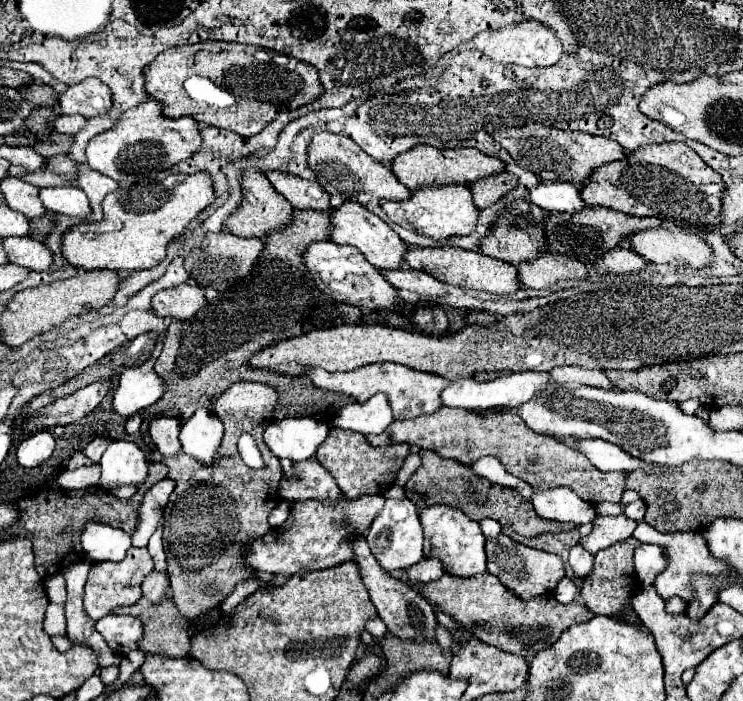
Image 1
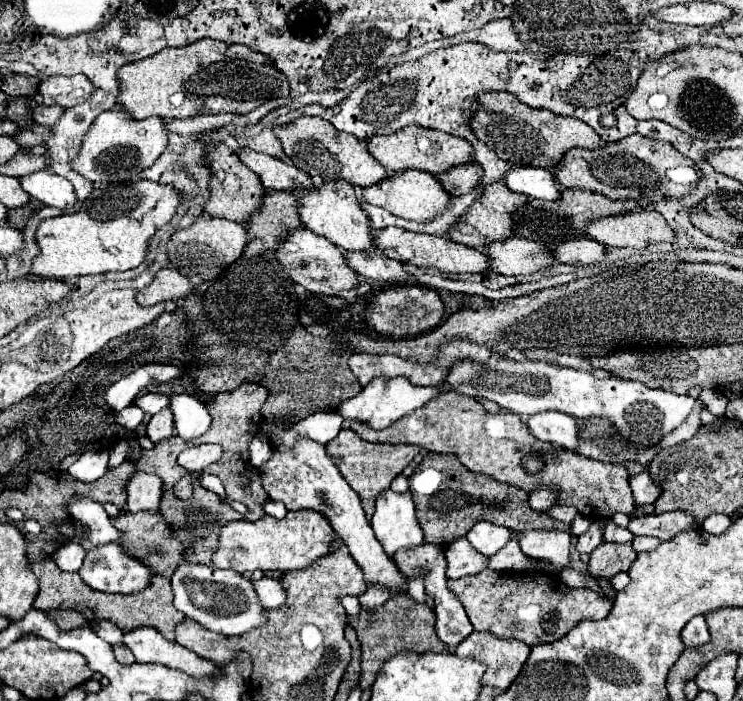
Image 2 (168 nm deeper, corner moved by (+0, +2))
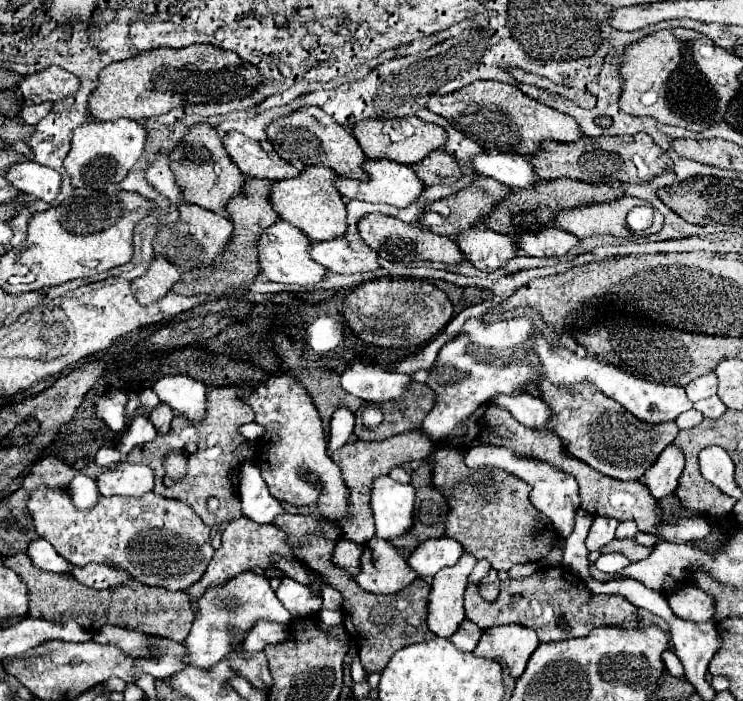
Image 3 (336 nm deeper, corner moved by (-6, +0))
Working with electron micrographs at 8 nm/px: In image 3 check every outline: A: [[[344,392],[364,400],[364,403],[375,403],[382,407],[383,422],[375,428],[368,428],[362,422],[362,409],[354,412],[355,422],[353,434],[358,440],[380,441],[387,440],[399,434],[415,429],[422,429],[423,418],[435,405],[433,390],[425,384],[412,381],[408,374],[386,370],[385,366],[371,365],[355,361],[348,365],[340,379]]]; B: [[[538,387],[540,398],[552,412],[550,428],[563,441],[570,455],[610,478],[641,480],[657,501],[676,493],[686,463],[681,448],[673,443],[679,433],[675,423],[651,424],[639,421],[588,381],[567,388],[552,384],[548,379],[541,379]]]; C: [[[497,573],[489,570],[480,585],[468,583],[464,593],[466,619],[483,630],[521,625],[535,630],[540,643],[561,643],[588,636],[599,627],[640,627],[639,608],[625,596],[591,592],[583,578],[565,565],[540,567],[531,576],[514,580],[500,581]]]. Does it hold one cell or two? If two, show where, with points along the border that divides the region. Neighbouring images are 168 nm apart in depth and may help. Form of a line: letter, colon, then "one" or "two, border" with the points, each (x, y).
A: two, border (411, 380), (405, 391), (396, 400), (387, 400), (379, 404)
B: two, border (672, 442), (660, 452), (654, 462), (643, 473), (641, 479)
C: two, border (501, 581), (498, 595), (492, 601), (488, 601), (480, 595), (478, 592), (479, 585)

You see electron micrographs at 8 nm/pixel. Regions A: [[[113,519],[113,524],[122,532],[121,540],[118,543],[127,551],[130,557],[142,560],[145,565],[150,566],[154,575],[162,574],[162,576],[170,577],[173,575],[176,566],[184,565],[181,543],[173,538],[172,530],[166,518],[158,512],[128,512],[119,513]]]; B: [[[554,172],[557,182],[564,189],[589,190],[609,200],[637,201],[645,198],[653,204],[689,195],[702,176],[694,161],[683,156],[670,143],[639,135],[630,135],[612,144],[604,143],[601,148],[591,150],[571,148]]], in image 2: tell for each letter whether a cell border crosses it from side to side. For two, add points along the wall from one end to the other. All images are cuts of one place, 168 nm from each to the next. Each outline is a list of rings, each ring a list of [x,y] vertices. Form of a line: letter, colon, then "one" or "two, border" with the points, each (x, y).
A: one
B: one

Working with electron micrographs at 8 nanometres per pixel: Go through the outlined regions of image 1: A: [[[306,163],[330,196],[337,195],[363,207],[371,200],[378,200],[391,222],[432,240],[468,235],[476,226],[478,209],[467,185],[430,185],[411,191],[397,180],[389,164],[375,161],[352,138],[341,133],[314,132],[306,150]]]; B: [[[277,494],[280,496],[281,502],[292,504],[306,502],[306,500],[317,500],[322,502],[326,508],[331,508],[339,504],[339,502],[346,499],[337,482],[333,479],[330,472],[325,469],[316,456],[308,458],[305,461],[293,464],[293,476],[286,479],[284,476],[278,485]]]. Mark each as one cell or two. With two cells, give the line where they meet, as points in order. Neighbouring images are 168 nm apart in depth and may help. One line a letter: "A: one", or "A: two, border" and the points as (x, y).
A: two, border (411, 191), (402, 200), (381, 199), (379, 201)
B: one

